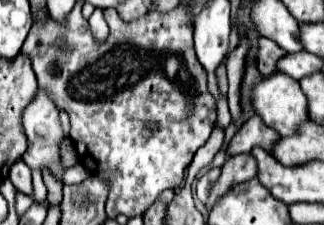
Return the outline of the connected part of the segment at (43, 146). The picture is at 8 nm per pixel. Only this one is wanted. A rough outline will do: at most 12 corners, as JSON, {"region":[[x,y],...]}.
{"region":[[38,90],[22,112],[32,170],[80,184],[86,166],[64,168],[64,138],[52,96]]}

